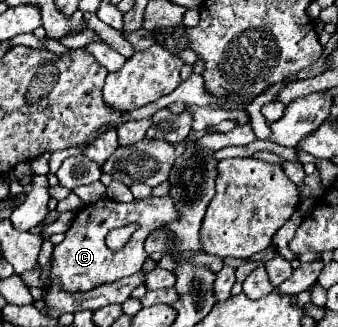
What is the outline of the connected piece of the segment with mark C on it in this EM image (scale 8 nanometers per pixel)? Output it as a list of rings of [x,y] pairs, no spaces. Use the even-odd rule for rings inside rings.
[[[153,197],[153,199],[135,199],[129,203],[119,203],[115,199],[101,199],[93,205],[85,205],[83,209],[77,211],[73,225],[67,229],[65,239],[53,247],[51,253],[51,277],[59,277],[61,287],[69,293],[75,291],[89,291],[93,287],[99,287],[103,283],[113,283],[119,281],[121,277],[133,275],[137,271],[141,271],[143,263],[145,263],[145,251],[143,251],[143,243],[147,239],[147,235],[159,227],[165,227],[167,223],[179,221],[179,211],[175,207],[175,201],[171,197]],[[127,223],[137,223],[139,229],[133,233],[131,241],[119,249],[119,251],[111,251],[105,245],[105,237],[113,227],[123,227]]]

